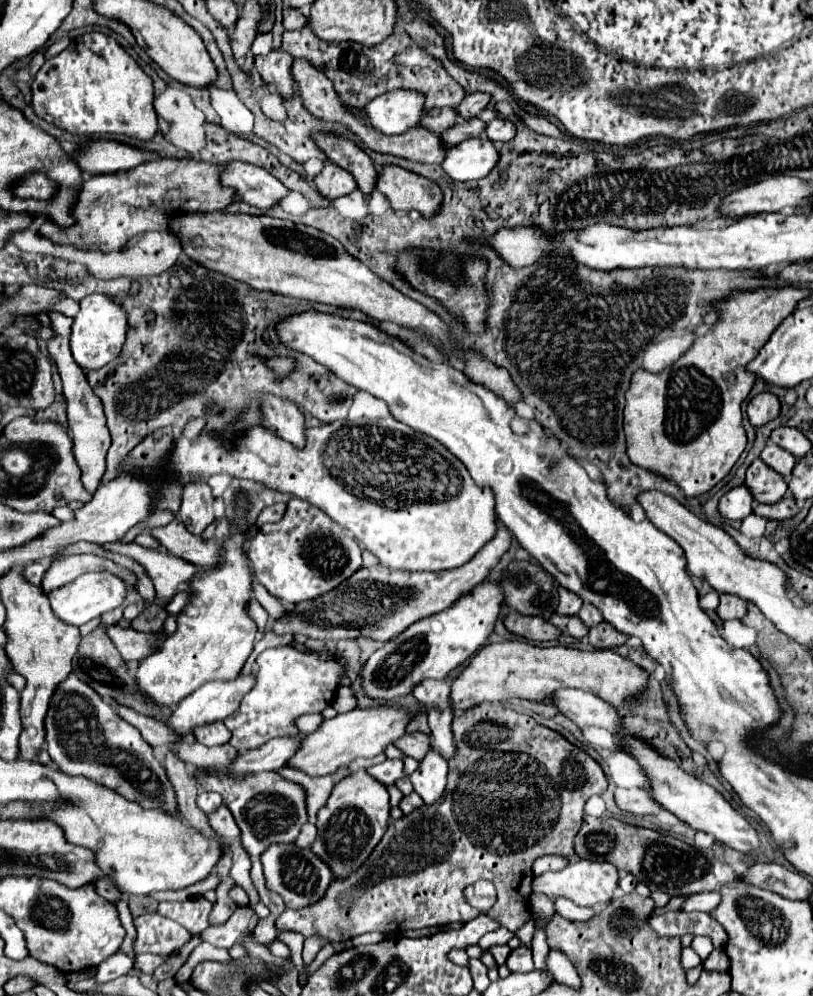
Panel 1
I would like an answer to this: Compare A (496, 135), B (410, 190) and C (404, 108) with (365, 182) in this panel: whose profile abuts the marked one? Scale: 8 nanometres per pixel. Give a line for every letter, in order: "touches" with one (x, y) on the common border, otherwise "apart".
A: apart
B: touches (376, 178)
C: apart

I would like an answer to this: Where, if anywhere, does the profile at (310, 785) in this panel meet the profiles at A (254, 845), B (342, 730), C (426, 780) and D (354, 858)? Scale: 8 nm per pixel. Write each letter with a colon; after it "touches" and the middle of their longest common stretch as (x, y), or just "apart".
A: touches (302, 787)
B: touches (314, 776)
C: apart
D: touches (328, 797)

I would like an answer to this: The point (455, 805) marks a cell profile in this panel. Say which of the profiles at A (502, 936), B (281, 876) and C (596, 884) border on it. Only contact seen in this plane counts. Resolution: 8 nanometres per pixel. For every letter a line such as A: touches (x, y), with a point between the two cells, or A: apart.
A: touches (508, 928)
B: touches (315, 901)
C: touches (530, 884)

